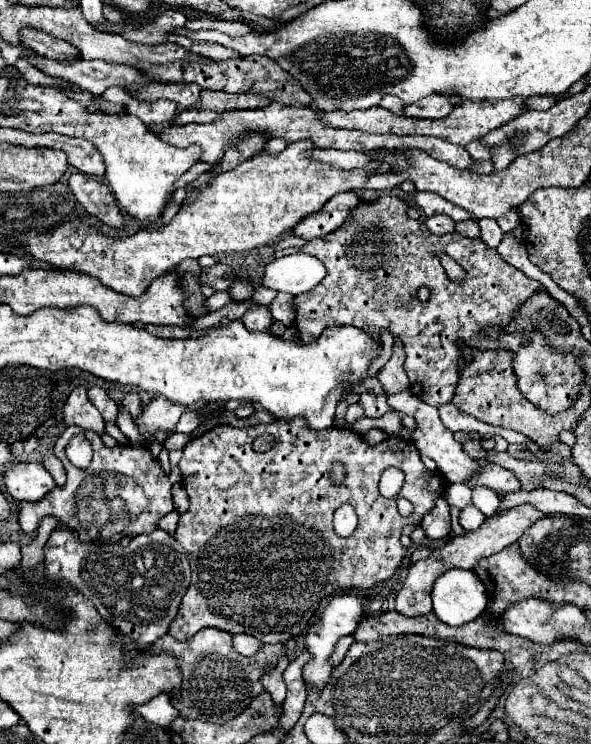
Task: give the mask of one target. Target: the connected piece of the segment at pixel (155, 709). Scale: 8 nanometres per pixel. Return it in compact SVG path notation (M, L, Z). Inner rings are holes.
M164 692L158 694L158 696L154 696L152 700L148 700L142 706L136 706L134 704L130 708L132 708L132 712L140 712L144 716L144 720L148 720L152 724L158 724L162 728L168 728L170 722L174 720L174 716L178 716L178 712L170 704L168 694L164 694Z

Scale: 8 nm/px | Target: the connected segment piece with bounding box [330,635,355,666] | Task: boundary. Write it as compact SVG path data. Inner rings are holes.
M350 635L342 637L336 644L334 653L330 657L331 664L334 666L338 666L344 659L344 656L346 652L348 651L349 647L354 642L355 642L354 639Z

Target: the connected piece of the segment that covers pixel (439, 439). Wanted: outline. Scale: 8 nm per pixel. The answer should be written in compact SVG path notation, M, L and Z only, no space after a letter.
M404 390L400 394L394 394L394 396L388 396L388 404L408 416L412 416L416 420L416 430L412 434L412 440L416 444L416 448L420 450L422 456L428 456L432 458L436 464L438 464L438 470L448 478L448 482L458 482L458 484L468 484L470 480L474 480L478 474L480 474L480 462L476 458L470 458L462 446L452 438L452 432L442 424L440 416L438 416L438 410L428 406L428 404L422 404L422 400L418 400L410 390Z

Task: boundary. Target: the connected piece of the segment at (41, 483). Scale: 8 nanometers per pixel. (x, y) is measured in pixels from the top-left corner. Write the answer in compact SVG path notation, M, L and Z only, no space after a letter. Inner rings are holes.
M12 464L4 468L4 482L18 502L38 502L56 488L52 474L42 464Z

